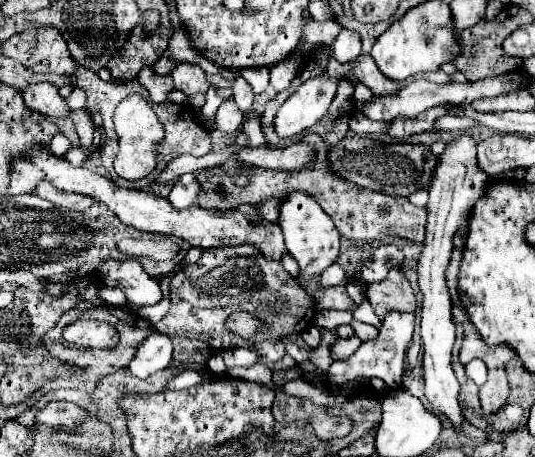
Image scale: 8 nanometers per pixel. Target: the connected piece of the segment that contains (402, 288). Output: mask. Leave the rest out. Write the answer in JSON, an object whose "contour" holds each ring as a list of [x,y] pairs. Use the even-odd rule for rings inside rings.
{"contour":[[[393,267],[383,281],[367,285],[367,297],[371,301],[371,307],[379,315],[379,319],[383,317],[383,313],[391,309],[415,311],[415,297],[409,279],[397,267]]]}

